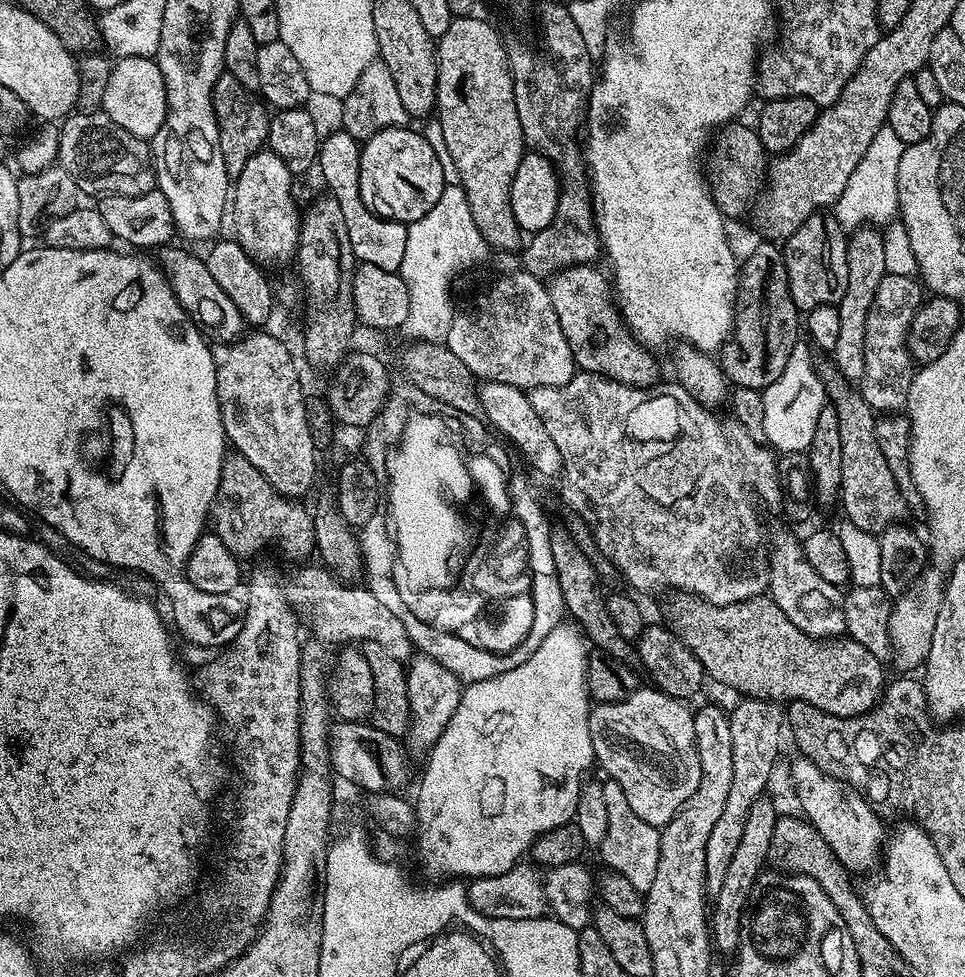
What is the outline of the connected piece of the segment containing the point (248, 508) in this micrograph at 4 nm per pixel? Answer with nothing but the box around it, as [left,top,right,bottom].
[210,454,316,560]

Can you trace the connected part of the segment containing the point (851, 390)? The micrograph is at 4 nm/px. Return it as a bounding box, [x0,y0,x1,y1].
[820,363,908,534]

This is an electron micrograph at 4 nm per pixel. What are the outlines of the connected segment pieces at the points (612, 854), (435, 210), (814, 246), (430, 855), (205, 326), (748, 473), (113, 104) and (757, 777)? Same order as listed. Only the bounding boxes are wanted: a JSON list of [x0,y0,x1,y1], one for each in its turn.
[[598,779,660,892],[399,183,486,286],[782,210,849,314],[414,622,594,878],[162,248,246,344],[527,371,780,604],[102,56,168,141],[726,697,782,816]]

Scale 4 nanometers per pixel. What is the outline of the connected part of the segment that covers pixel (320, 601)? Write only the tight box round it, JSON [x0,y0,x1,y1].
[285,564,414,662]

